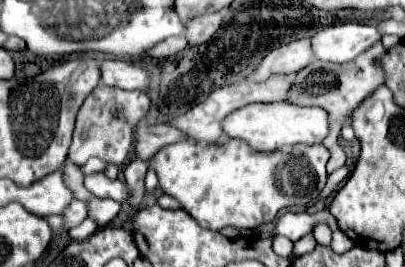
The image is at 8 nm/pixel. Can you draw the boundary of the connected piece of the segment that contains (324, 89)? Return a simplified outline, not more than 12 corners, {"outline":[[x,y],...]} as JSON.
{"outline":[[384,45],[356,61],[314,61],[296,73],[288,101],[322,107],[332,121],[328,173],[346,163],[336,143],[352,111],[384,83]]}

